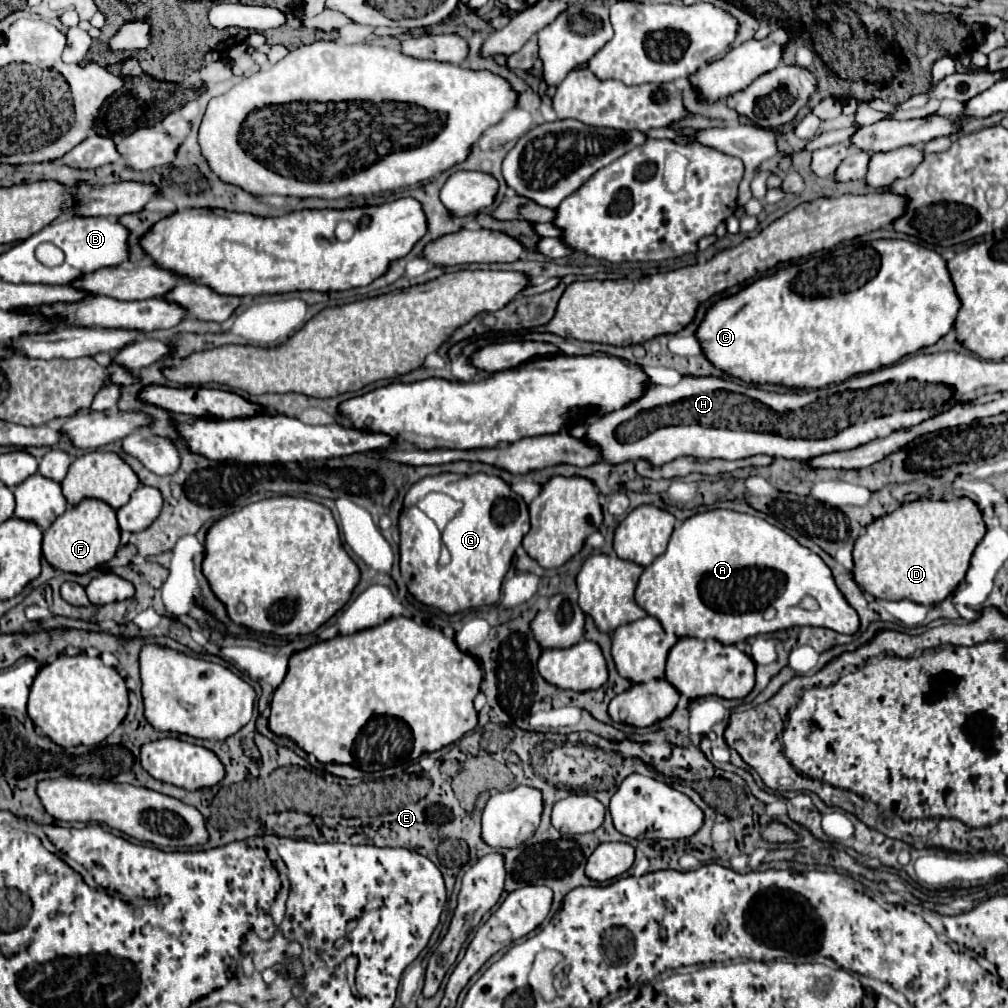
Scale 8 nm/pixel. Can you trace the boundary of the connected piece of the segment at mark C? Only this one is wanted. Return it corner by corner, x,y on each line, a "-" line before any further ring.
876,239
876,241
866,241
866,243
852,241
852,243
840,243
828,251
814,253
812,257
808,257
800,263
788,263
788,265
780,267
774,275
760,277
754,283
742,287
736,295
718,299
712,307
708,307
708,311
704,313
704,319
700,321
694,335
700,341
702,355
716,369
720,369
744,383
752,383
752,385
772,383
772,385
784,385
788,389
820,389
820,387
826,387
832,383
842,383
844,379
850,379
860,373
888,367
888,365
900,361
902,357
916,353
922,347
934,345
940,337
944,337
954,327
958,309
960,309
960,299
956,297
952,279
946,269
946,261
934,249
902,239

